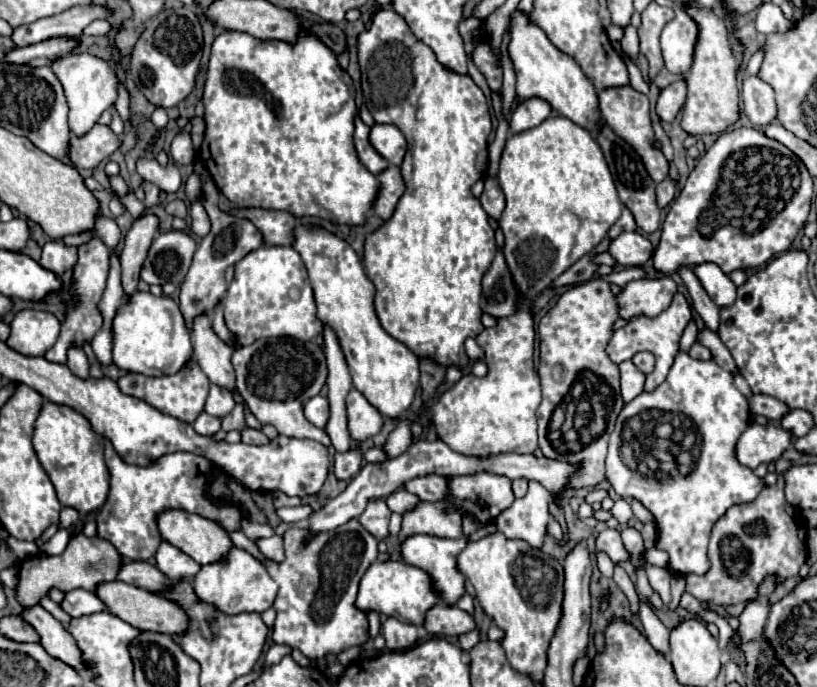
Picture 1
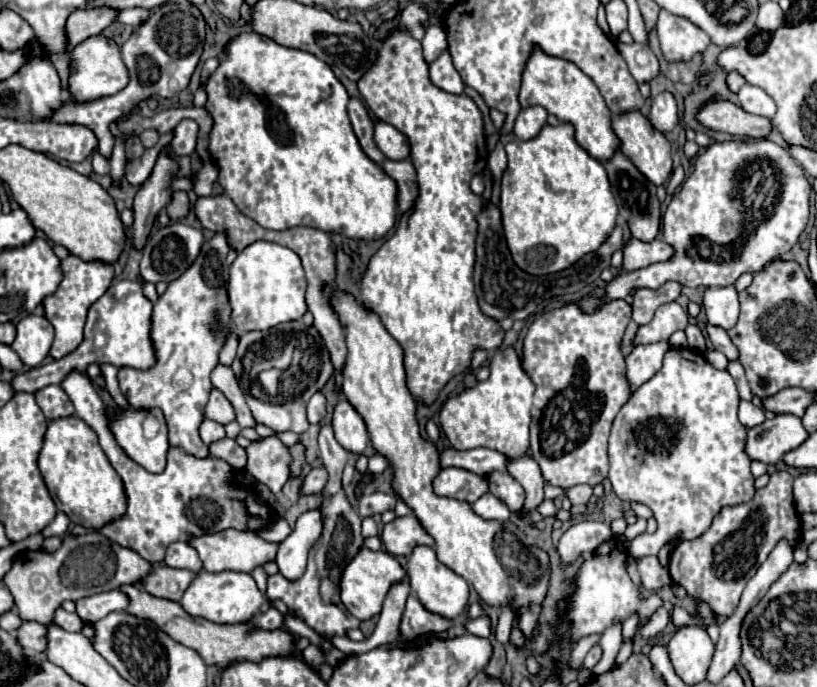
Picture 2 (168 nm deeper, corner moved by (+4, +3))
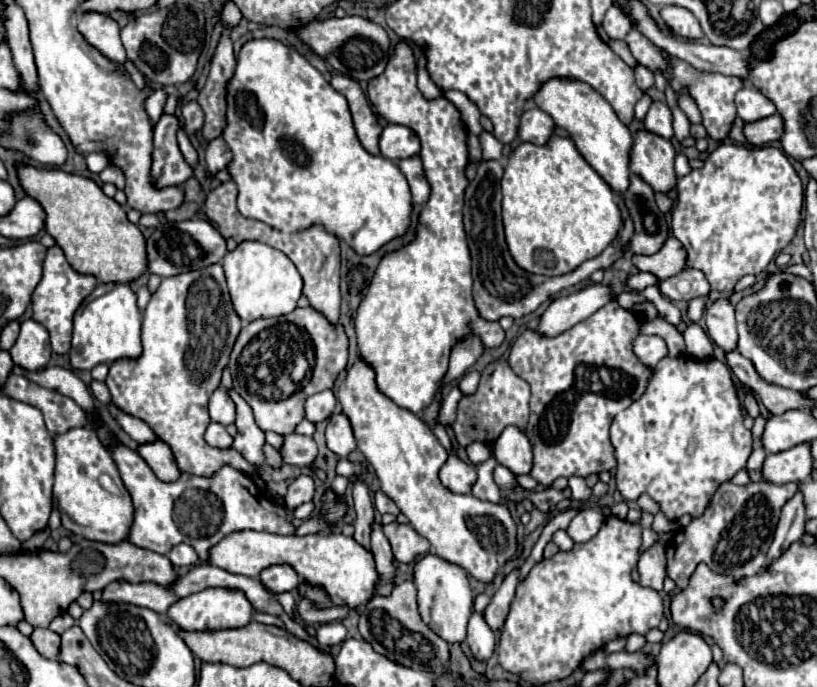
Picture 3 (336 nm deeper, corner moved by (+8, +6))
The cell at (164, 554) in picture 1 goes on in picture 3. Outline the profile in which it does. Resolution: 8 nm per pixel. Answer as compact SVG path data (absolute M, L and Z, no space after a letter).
M182 543L182 545L174 545L168 553L168 559L172 561L172 565L176 567L192 567L200 563L200 557L194 553L194 549L190 549L190 545Z

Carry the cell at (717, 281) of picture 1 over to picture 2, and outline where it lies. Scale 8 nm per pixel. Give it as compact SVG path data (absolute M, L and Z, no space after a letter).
M734 286L726 288L708 288L704 294L704 310L708 324L730 330L738 322L740 302Z

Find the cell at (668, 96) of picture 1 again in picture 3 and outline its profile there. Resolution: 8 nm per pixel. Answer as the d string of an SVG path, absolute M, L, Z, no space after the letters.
M654 101L646 113L644 127L664 139L672 139L672 111L666 103Z

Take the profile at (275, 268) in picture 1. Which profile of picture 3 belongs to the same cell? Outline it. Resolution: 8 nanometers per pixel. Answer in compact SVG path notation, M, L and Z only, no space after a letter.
M244 241L234 251L226 253L222 265L234 311L242 321L250 323L256 319L280 317L296 309L302 295L302 277L282 251L260 241Z

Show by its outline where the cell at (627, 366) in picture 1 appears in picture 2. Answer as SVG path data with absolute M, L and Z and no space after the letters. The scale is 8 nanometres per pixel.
M654 342L654 344L638 344L630 356L626 356L626 378L636 390L644 382L648 382L660 368L664 354L670 350L668 342Z

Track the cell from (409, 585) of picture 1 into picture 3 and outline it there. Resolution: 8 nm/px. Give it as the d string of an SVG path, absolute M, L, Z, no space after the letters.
M238 531L226 535L218 545L214 545L208 553L208 563L216 565L228 573L238 573L246 577L258 577L262 569L278 563L288 563L296 569L296 573L310 581L312 585L320 585L326 589L334 605L346 605L350 611L366 605L370 597L374 597L376 589L376 567L374 555L358 545L352 537L344 537L342 533L316 533L306 537L296 535L274 535L260 531Z

